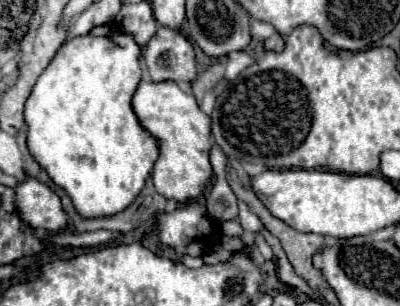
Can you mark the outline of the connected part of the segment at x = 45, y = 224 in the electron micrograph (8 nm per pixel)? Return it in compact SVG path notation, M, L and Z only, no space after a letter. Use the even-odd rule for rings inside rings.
M26 176L16 184L16 208L22 212L22 220L34 226L34 230L58 232L66 226L66 214L58 196L36 178Z

